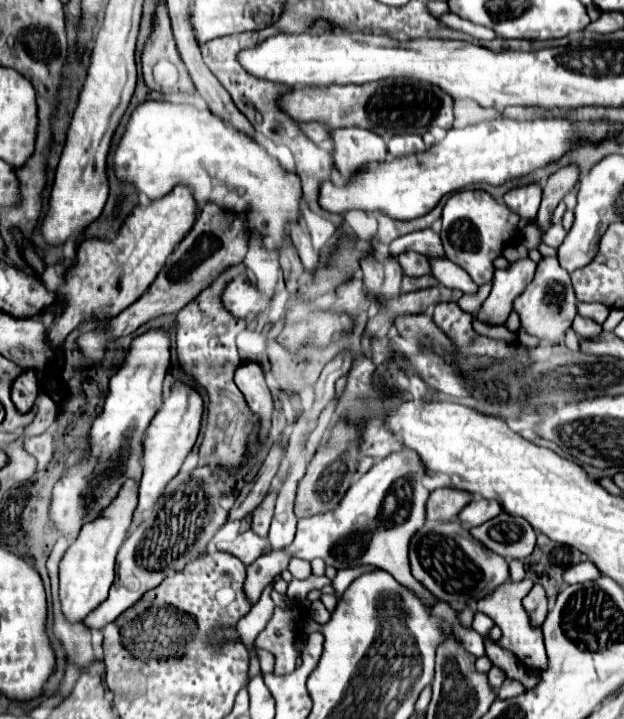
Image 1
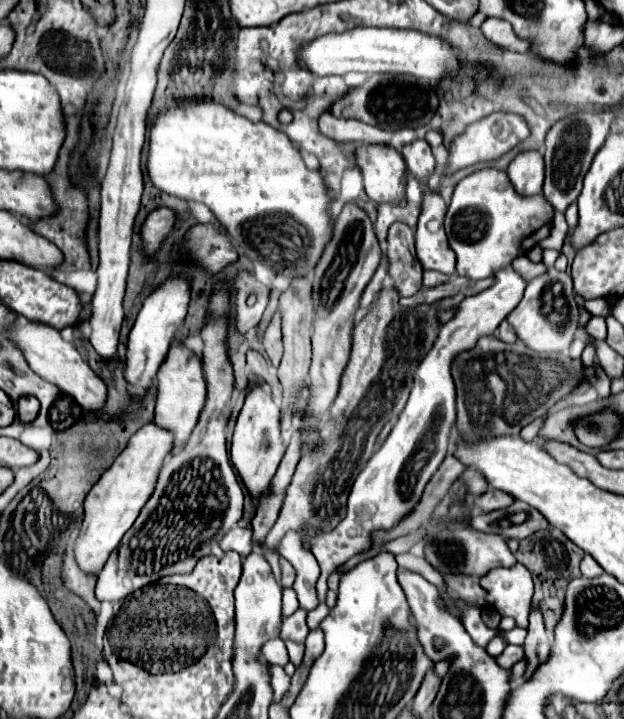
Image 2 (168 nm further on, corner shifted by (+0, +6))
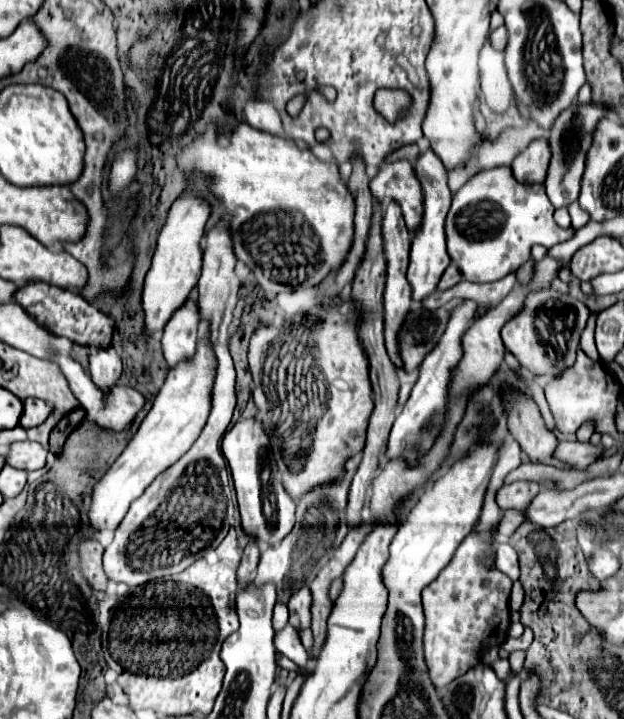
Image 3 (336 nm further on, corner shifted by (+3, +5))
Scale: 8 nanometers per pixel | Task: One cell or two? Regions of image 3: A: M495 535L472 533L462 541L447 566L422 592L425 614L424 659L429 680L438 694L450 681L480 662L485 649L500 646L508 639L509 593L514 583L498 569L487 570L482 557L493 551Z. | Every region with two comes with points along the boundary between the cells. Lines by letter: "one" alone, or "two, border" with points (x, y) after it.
A: one

